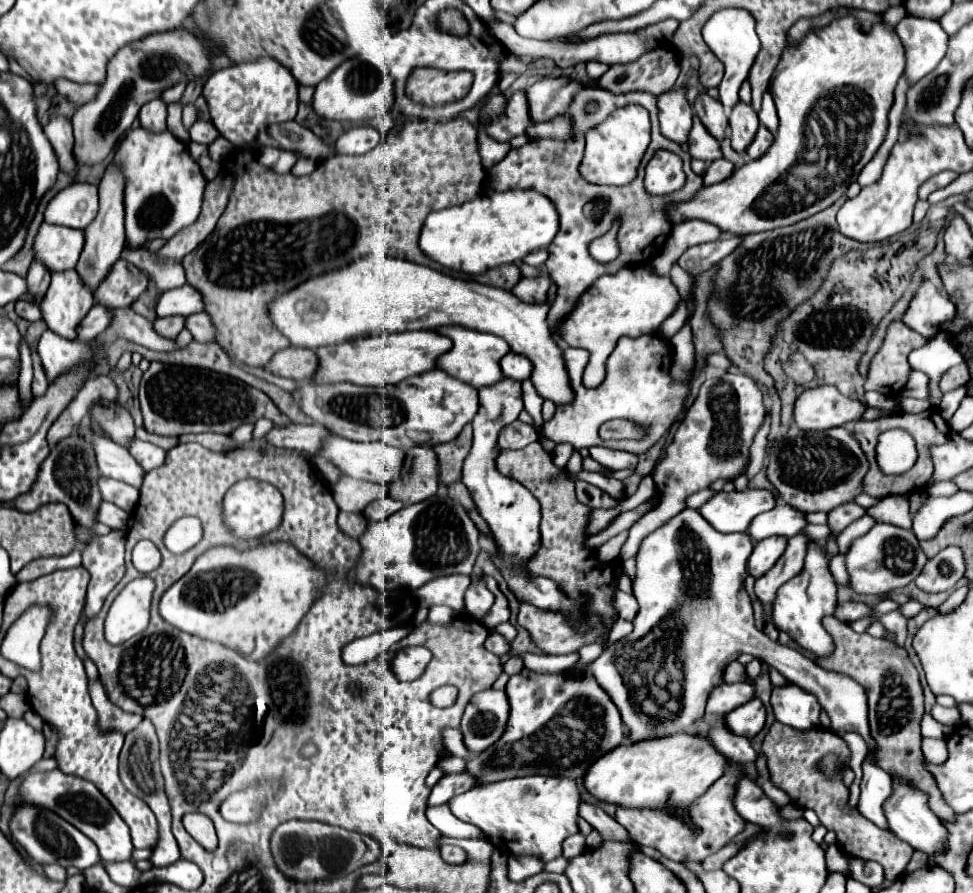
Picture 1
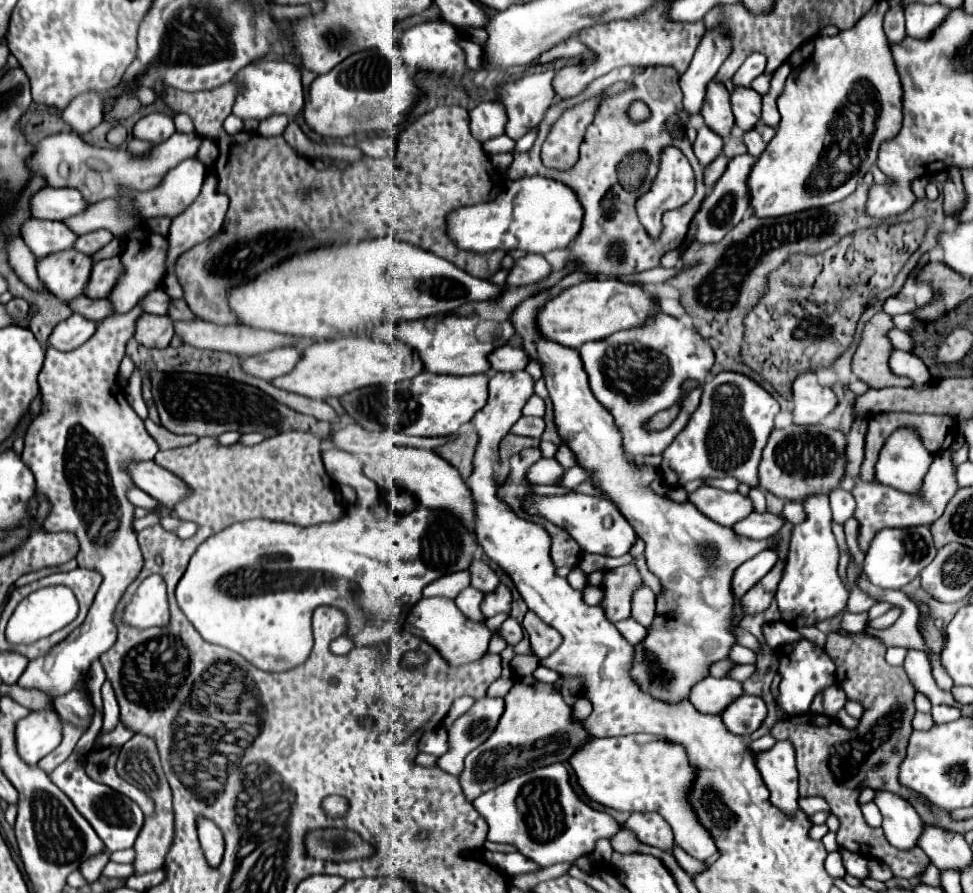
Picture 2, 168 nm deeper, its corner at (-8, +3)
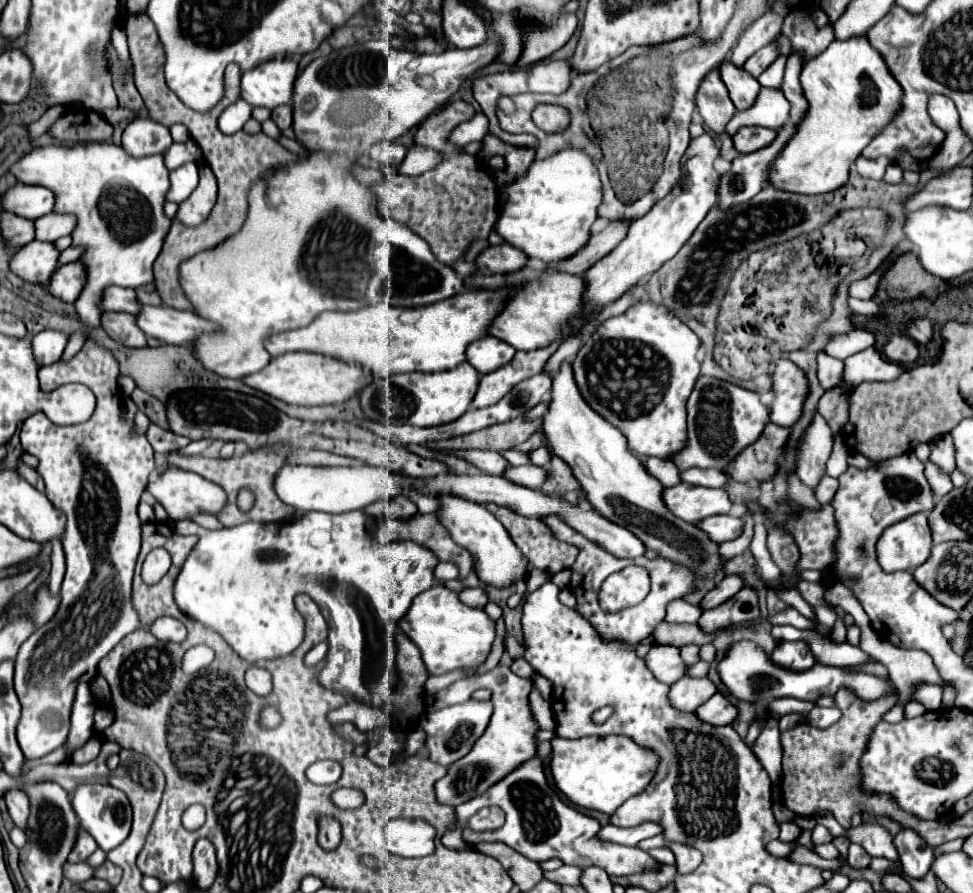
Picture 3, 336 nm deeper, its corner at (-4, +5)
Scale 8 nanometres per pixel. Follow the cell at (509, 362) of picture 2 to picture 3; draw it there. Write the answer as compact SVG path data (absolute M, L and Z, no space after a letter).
M482 337L476 339L466 347L466 361L478 371L478 373L490 373L508 363L514 357L514 347L496 339L496 337Z

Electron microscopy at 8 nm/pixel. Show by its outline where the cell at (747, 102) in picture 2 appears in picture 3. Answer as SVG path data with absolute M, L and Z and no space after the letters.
M724 61L720 65L720 79L724 81L730 99L738 111L746 111L748 107L752 107L760 91L760 83L752 75L748 75L748 71L736 67L730 61Z

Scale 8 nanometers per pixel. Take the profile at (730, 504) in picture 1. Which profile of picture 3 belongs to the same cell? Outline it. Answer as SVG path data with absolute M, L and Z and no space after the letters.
M688 483L664 487L662 499L664 499L668 511L672 511L672 515L676 515L688 523L696 523L710 515L728 513L732 507L726 491L696 487L696 485L688 485Z

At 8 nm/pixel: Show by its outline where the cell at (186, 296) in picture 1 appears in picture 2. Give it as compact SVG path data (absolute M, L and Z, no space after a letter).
M162 287L150 291L150 293L142 299L144 311L146 311L146 313L152 313L152 315L166 315L168 309L170 309L170 303L172 303L172 299L170 299L170 295L168 295Z

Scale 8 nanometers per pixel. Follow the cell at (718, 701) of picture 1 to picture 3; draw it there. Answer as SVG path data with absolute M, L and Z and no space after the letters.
M682 677L670 687L668 703L672 703L672 707L676 707L678 711L696 711L696 707L708 701L716 691L716 685L706 677Z

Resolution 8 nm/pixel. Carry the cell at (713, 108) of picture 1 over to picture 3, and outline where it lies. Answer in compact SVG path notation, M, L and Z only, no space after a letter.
M714 67L708 77L700 83L700 89L696 93L696 105L700 109L700 115L704 117L704 123L718 135L724 133L726 123L736 113L736 107L732 105L726 85L720 81L718 67Z

